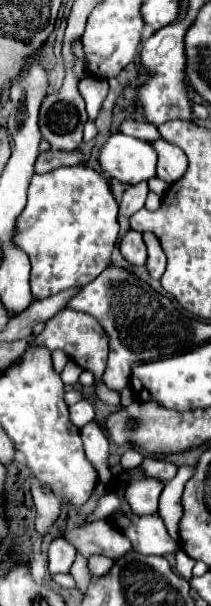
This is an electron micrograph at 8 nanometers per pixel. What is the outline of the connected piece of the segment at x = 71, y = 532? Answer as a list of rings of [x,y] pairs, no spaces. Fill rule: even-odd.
[[[97,520],[83,528],[63,526],[59,532],[85,558],[89,558],[91,554],[103,554],[115,560],[131,550],[131,542],[107,520]]]

